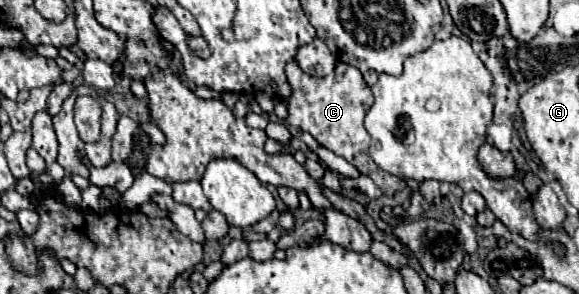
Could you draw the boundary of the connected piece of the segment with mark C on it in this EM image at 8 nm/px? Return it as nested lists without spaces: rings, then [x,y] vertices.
[[[292,59],[286,65],[286,77],[294,89],[292,97],[288,99],[288,117],[286,117],[288,125],[308,131],[322,147],[344,157],[362,175],[368,175],[384,195],[394,195],[406,187],[406,181],[378,169],[378,165],[374,165],[374,161],[368,155],[370,135],[364,129],[364,115],[370,109],[370,105],[374,103],[374,97],[372,97],[370,87],[366,85],[362,73],[356,67],[342,65],[342,67],[338,67],[338,75],[332,73],[332,75],[320,79],[320,77],[306,75],[298,67],[296,59]]]

